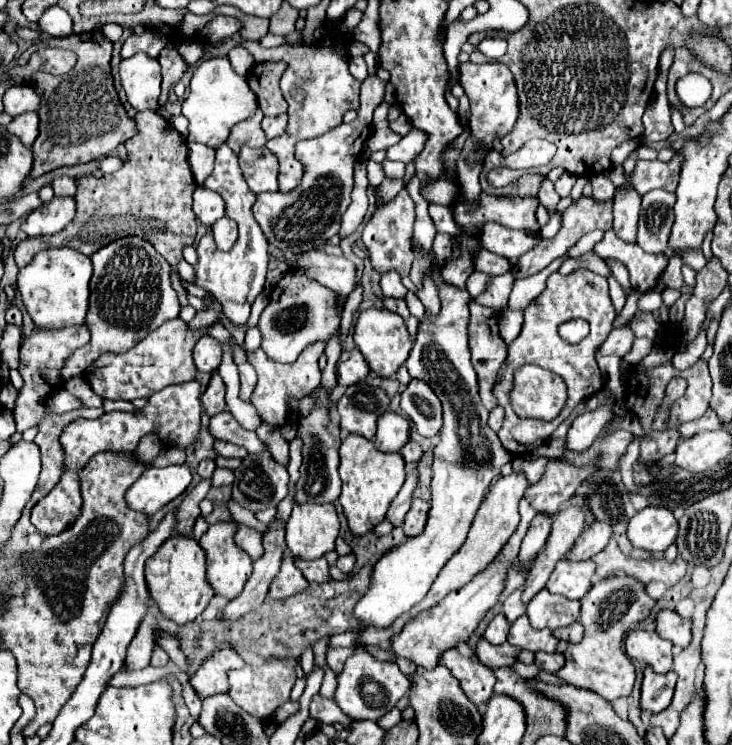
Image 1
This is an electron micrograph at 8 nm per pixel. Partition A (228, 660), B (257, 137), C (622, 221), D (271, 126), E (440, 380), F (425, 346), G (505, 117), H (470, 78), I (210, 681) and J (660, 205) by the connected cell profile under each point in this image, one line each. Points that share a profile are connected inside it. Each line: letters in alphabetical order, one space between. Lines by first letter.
A I
B
C
D
E F
G H
J

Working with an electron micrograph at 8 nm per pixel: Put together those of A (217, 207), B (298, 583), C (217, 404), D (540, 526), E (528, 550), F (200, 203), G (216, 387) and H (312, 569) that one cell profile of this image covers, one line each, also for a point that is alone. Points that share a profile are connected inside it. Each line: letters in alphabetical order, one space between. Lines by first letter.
A F
B
C G
D E
H

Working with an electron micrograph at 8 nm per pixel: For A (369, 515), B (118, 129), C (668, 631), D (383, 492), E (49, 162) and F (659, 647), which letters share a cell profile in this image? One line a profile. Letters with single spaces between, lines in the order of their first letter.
A D
B E
C
F

